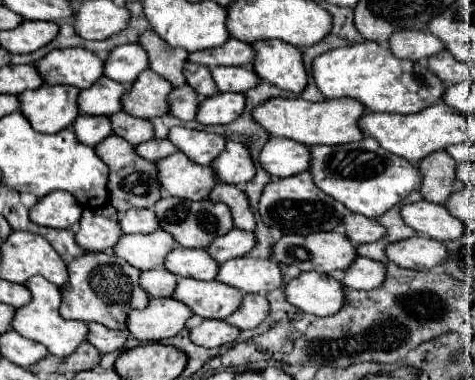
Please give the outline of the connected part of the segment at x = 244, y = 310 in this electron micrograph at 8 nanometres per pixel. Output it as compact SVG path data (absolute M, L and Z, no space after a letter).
M248 293L244 295L244 301L238 307L238 311L232 313L226 321L238 329L254 329L268 317L268 313L270 313L268 299L256 293Z

